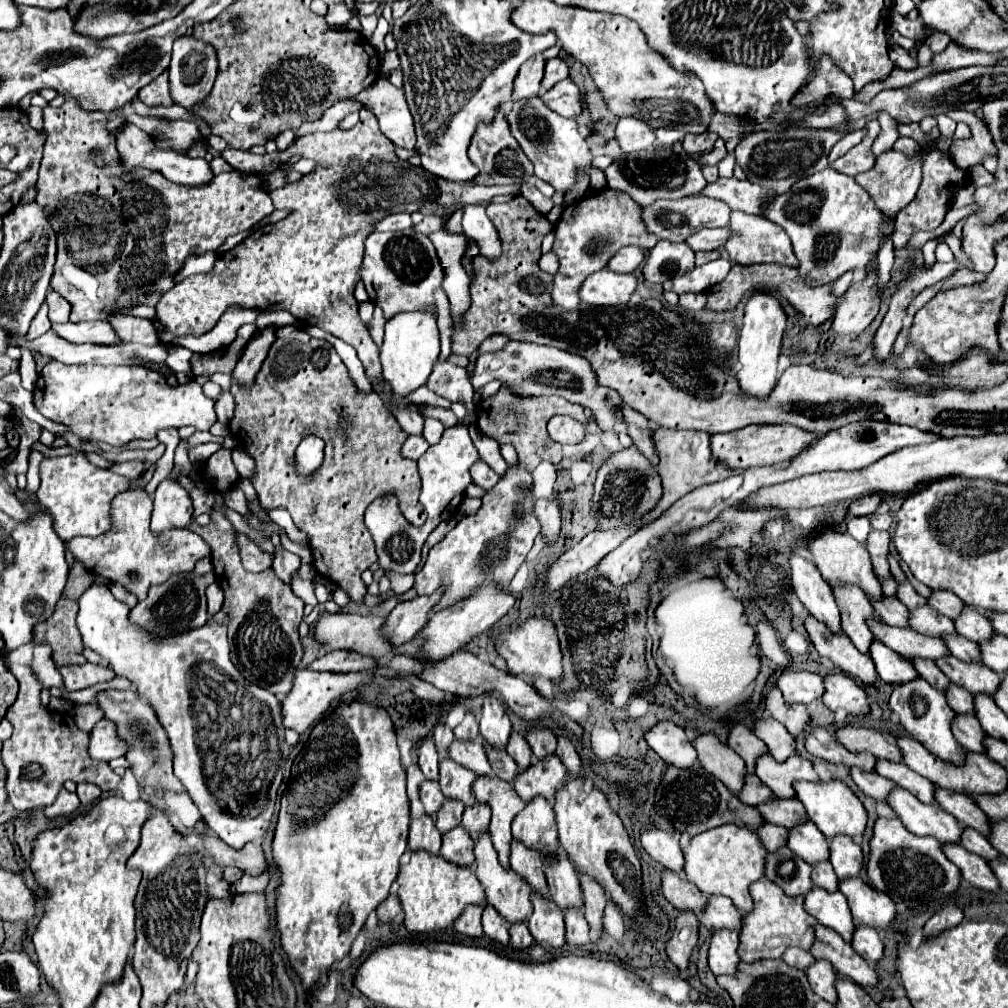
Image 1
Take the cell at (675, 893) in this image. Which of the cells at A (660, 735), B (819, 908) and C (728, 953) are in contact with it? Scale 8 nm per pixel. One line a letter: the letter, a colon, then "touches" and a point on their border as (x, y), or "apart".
A: apart
B: apart
C: apart

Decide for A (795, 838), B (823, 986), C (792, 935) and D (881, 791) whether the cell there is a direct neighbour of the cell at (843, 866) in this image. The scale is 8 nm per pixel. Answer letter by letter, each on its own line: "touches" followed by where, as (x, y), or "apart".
A: touches (828, 849)
B: apart
C: apart
D: apart

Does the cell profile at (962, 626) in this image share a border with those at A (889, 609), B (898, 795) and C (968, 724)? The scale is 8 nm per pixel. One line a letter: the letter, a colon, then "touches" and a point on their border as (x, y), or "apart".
A: apart
B: apart
C: apart

